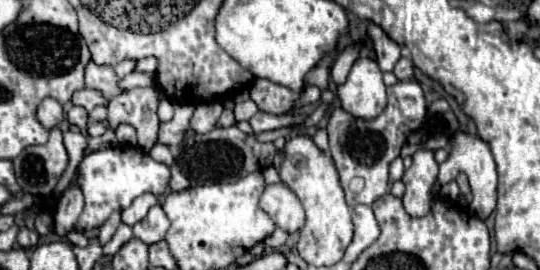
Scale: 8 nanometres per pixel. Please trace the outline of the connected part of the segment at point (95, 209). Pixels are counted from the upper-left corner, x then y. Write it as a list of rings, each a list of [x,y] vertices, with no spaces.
[[[116,146],[116,148],[102,148],[102,150],[94,150],[90,154],[84,156],[84,160],[80,162],[80,166],[76,168],[76,176],[74,176],[74,184],[82,190],[86,206],[84,212],[80,214],[80,222],[78,222],[78,230],[82,232],[92,232],[96,228],[100,228],[112,212],[116,210],[124,210],[132,204],[134,198],[150,192],[154,196],[160,196],[166,192],[168,188],[168,180],[170,180],[170,168],[152,160],[148,154],[144,154],[138,148],[132,146]]]

